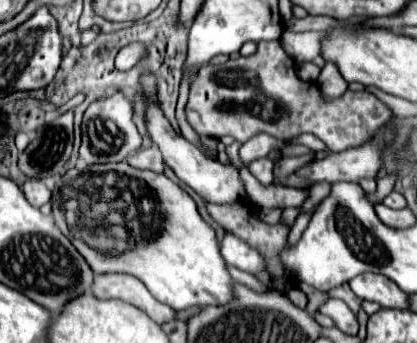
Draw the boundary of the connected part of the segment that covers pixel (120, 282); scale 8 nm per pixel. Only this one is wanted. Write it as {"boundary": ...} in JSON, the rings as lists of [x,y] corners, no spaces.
{"boundary":[[[97,274],[93,282],[93,294],[101,300],[117,298],[145,310],[159,324],[175,320],[175,310],[157,302],[141,280],[129,274]]]}

